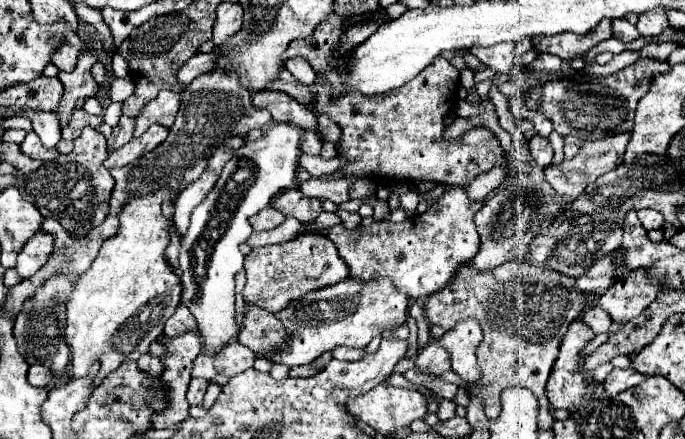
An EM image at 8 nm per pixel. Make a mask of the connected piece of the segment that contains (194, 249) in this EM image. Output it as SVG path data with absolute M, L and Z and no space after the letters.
M272 124L264 138L244 144L234 158L226 162L210 194L190 216L188 234L180 236L182 304L192 310L202 338L204 352L218 354L238 334L234 308L234 276L244 266L240 244L244 244L252 226L248 218L270 204L278 190L292 188L300 156L300 128L292 124Z

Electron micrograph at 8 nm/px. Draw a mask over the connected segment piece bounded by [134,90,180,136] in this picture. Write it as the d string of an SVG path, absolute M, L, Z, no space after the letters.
M162 90L156 100L148 102L142 110L142 114L136 118L136 130L134 136L144 134L152 124L162 124L166 128L172 126L176 112L180 108L180 94L170 92L170 90Z

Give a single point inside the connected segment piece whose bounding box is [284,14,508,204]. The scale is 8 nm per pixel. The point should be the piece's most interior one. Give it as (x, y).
(398, 135)

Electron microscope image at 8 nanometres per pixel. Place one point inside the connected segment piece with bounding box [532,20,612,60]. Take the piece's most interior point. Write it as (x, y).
(567, 46)

